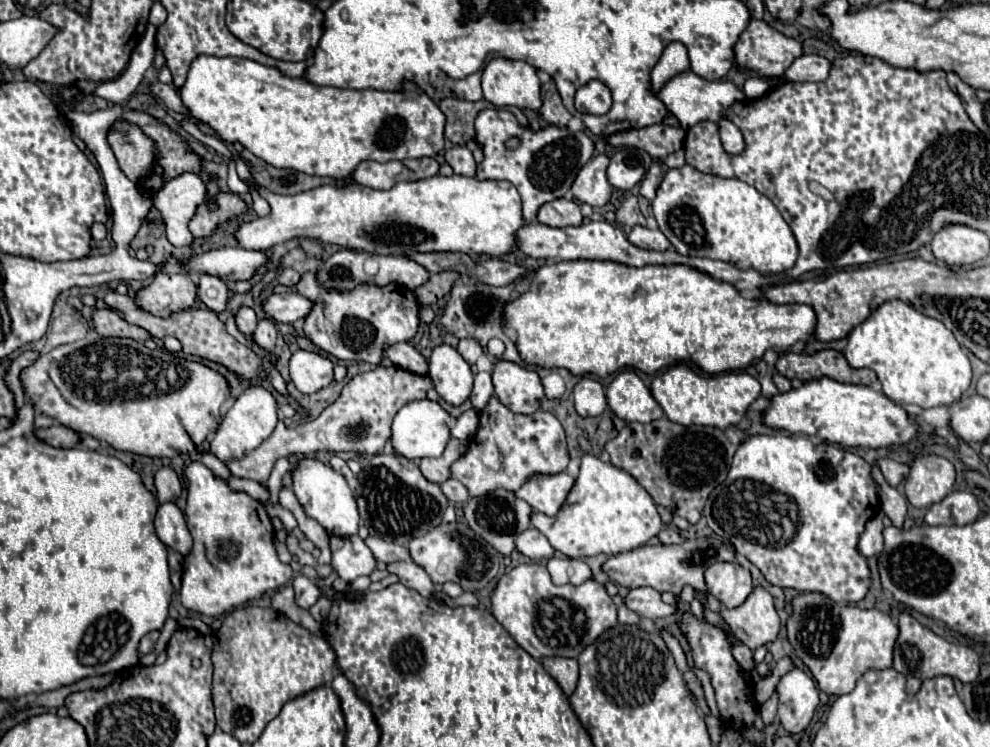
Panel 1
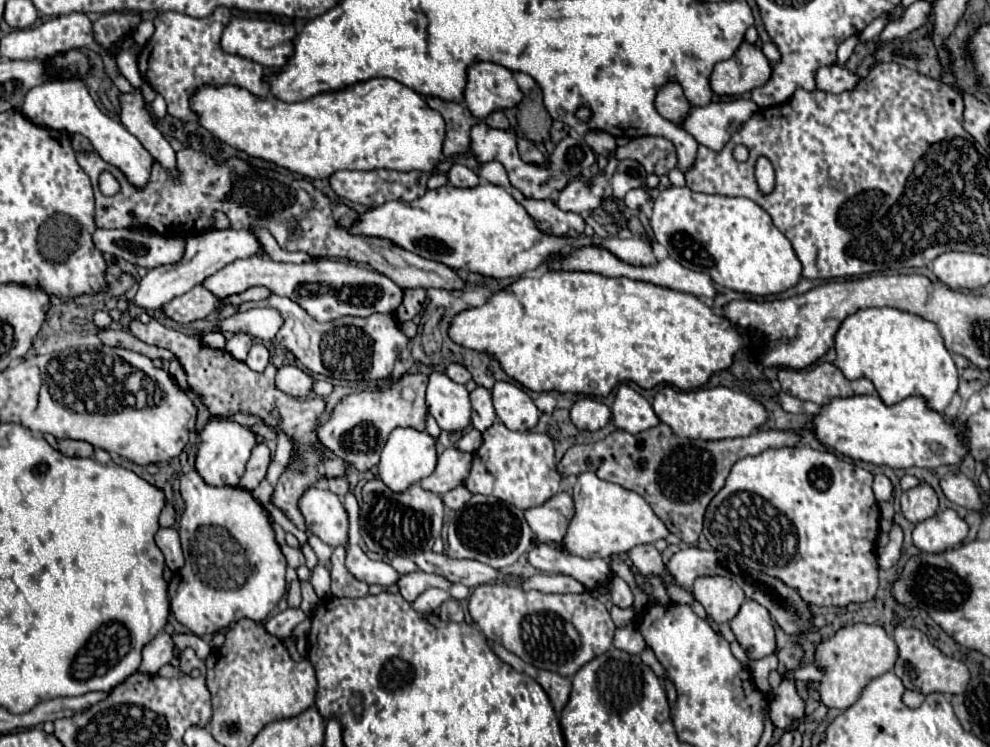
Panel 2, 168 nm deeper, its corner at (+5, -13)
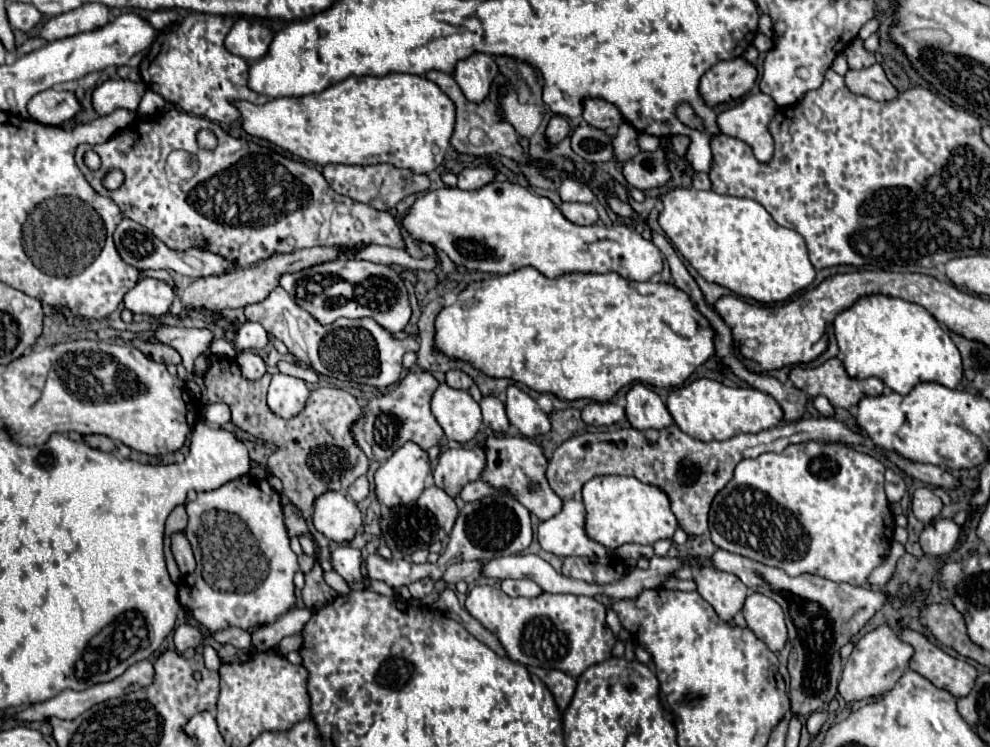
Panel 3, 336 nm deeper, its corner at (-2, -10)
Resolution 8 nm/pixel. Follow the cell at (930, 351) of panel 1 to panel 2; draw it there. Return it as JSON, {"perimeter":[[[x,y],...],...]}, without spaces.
{"perimeter":[[[892,307],[860,309],[842,321],[834,337],[834,349],[834,365],[844,377],[850,381],[856,377],[870,379],[886,405],[900,403],[910,395],[920,395],[926,397],[930,409],[944,411],[958,389],[958,371],[952,355],[944,347],[938,327],[920,315]]]}

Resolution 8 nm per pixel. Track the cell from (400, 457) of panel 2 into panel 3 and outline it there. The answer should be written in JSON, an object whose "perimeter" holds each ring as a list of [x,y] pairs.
{"perimeter":[[[405,442],[375,472],[375,492],[377,492],[379,502],[383,502],[385,506],[397,506],[397,504],[409,504],[417,500],[425,488],[425,478],[429,474],[431,474],[431,464],[429,464],[427,450],[423,450],[415,442]]]}

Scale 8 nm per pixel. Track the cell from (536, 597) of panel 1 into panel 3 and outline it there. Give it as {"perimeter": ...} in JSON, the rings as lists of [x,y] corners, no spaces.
{"perimeter":[[[477,584],[469,590],[465,608],[473,618],[477,618],[487,630],[491,630],[501,640],[511,660],[527,666],[547,668],[547,670],[557,668],[573,678],[579,678],[581,672],[585,672],[585,668],[607,660],[615,646],[615,634],[605,620],[607,608],[595,598],[573,596],[573,594],[549,594],[549,592],[543,592],[537,598],[511,598],[499,586]]]}

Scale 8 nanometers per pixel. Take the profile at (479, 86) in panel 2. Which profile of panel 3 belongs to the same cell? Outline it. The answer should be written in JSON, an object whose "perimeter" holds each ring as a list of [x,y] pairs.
{"perimeter":[[[473,54],[467,60],[457,62],[453,78],[457,80],[459,88],[463,90],[469,102],[481,104],[491,90],[493,80],[497,78],[499,68],[489,54]]]}

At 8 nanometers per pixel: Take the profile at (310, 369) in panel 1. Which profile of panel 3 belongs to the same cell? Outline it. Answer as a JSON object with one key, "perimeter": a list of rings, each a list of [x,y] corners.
{"perimeter":[[[279,372],[271,380],[267,404],[269,404],[271,412],[275,412],[277,416],[293,418],[305,406],[307,396],[309,396],[309,388],[307,388],[305,380]]]}

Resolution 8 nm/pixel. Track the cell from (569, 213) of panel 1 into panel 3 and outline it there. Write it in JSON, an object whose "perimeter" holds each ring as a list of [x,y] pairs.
{"perimeter":[[[561,204],[561,214],[567,218],[567,220],[571,220],[573,224],[583,224],[583,226],[587,226],[587,224],[595,224],[597,220],[599,220],[599,216],[597,216],[597,210],[591,206],[591,204]]]}

